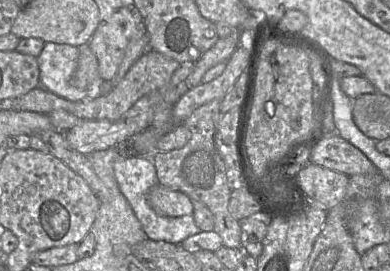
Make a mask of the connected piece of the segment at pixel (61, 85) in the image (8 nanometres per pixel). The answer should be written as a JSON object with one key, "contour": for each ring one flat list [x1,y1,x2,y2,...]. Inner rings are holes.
{"contour":[[45,42,37,57,40,84,43,88,69,101,81,101,88,96,96,96,70,85,78,58,79,48,76,46]]}

